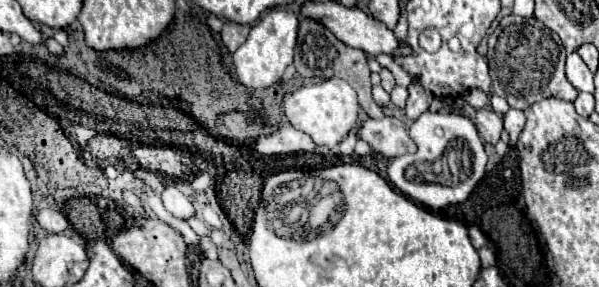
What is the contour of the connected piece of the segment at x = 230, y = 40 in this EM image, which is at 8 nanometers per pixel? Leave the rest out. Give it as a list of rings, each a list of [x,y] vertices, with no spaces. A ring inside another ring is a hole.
[[[224,22],[222,26],[222,42],[224,46],[234,52],[240,44],[244,44],[244,40],[248,38],[248,32],[250,32],[250,26],[242,26],[242,24],[236,24],[236,22]]]

